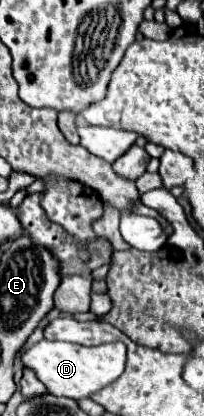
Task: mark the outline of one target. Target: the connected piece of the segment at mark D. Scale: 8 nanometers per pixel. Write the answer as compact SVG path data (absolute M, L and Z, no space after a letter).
M39 341L23 357L23 365L31 367L37 377L45 383L47 391L57 397L71 399L89 399L103 387L111 385L125 369L125 345L123 343L103 343L97 347L85 347L77 343L61 341Z

